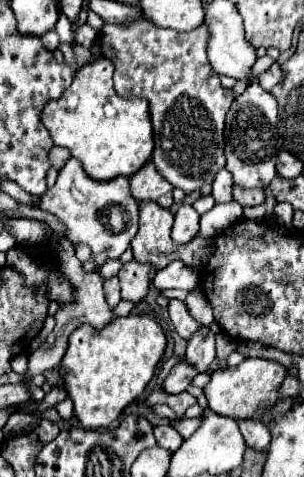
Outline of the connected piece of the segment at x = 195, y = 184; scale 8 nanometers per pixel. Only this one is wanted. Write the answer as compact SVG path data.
M150 19L128 21L126 25L104 25L100 47L104 55L114 63L114 89L120 97L144 97L150 101L150 115L154 125L154 155L152 163L162 173L166 181L174 187L184 189L184 193L192 193L200 189L204 183L212 183L216 177L216 169L226 165L224 159L224 117L234 101L232 91L220 85L220 77L214 73L208 61L208 39L210 31L206 25L200 25L194 31L180 33L172 29L156 27Z

